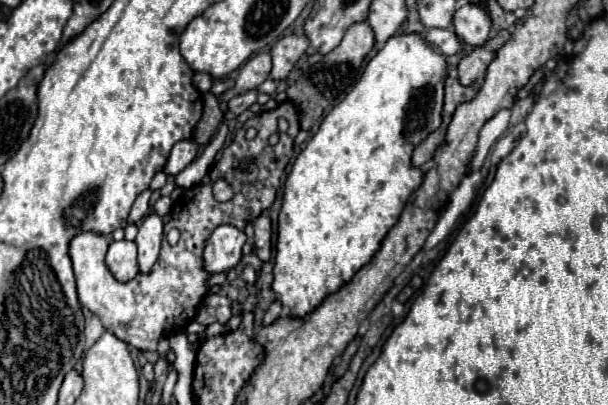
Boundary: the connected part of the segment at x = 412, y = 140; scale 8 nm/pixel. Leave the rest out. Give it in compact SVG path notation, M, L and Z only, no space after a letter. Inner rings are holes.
M404 33L404 35L390 37L386 41L386 45L370 59L370 63L366 65L366 69L364 69L360 81L354 85L354 89L346 95L346 99L342 103L338 103L326 115L318 133L308 141L308 145L296 157L296 161L292 165L292 171L288 173L288 179L286 179L286 185L284 185L284 203L282 203L280 219L278 219L278 241L276 241L276 261L274 261L274 281L272 281L272 291L276 293L282 307L288 309L290 317L310 315L314 309L318 309L318 305L330 293L334 293L342 285L346 285L354 277L354 273L358 273L358 269L362 269L362 265L366 265L370 261L370 257L378 251L378 245L382 243L386 233L398 221L408 197L412 195L414 189L420 187L424 175L418 167L410 165L410 157L412 157L412 149L420 141L424 141L432 131L436 131L440 127L440 113L442 113L442 99L444 99L444 71L446 71L446 61L444 61L442 53L438 53L432 45L428 45L422 35Z

